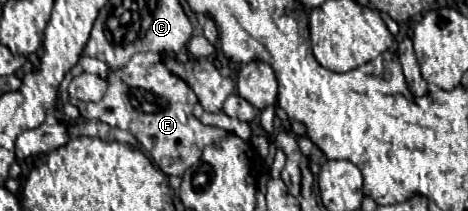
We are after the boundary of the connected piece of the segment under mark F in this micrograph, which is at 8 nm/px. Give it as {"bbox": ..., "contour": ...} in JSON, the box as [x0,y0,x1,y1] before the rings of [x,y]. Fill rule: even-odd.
{"bbox":[77,53,227,175],"contour":[[[137,53],[129,65],[121,69],[121,85],[109,85],[105,97],[97,103],[79,102],[77,107],[84,119],[98,119],[112,127],[131,129],[145,151],[153,157],[165,175],[183,175],[201,159],[205,145],[217,143],[227,133],[219,127],[203,125],[195,119],[193,107],[197,95],[177,75],[173,75],[159,55]]]}

